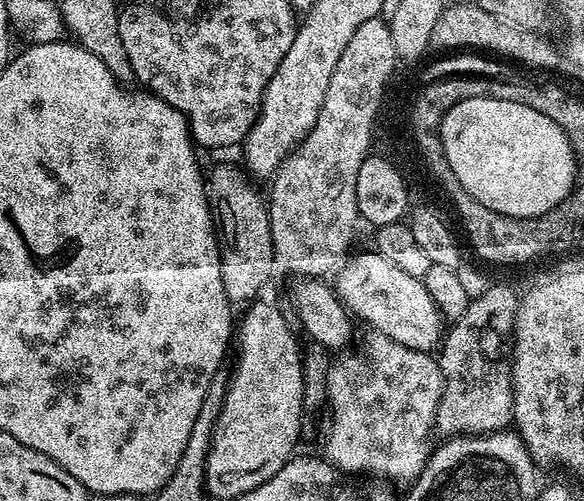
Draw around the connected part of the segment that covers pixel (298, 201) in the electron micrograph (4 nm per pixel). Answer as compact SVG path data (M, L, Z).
M377 17L358 25L358 33L350 37L346 49L342 49L342 57L338 57L338 65L334 65L334 77L330 77L330 85L326 89L318 121L308 130L308 136L276 170L271 180L272 196L267 196L266 206L272 222L274 271L277 276L324 277L327 276L328 270L331 272L349 254L348 246L356 235L356 223L358 224L357 168L362 164L365 147L370 145L372 122L382 108L380 86L392 66L390 36L392 28L383 18Z

